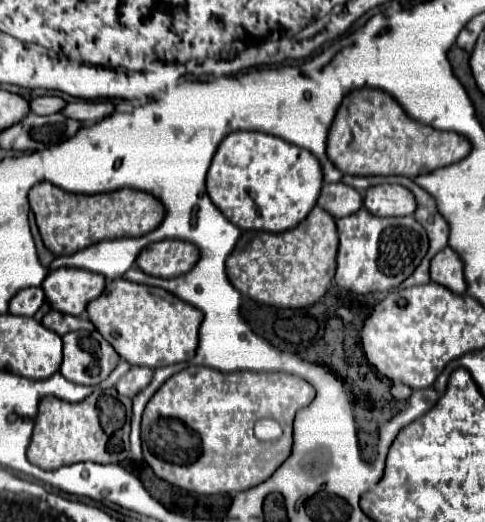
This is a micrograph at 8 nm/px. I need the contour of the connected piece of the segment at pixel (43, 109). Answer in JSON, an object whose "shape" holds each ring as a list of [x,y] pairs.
{"shape":[[[46,95],[46,97],[38,97],[30,101],[30,111],[34,111],[36,115],[52,115],[52,113],[60,113],[66,107],[66,101],[62,97],[54,97],[54,95]]]}

